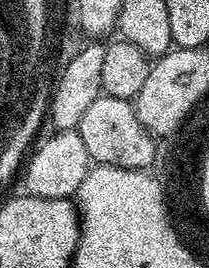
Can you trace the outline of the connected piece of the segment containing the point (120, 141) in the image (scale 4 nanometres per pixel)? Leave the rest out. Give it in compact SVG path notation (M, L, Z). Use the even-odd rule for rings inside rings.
M100 94L83 110L83 118L76 126L77 132L87 148L87 154L94 165L106 168L147 168L156 154L154 137L142 126L137 118L137 109L129 100Z

